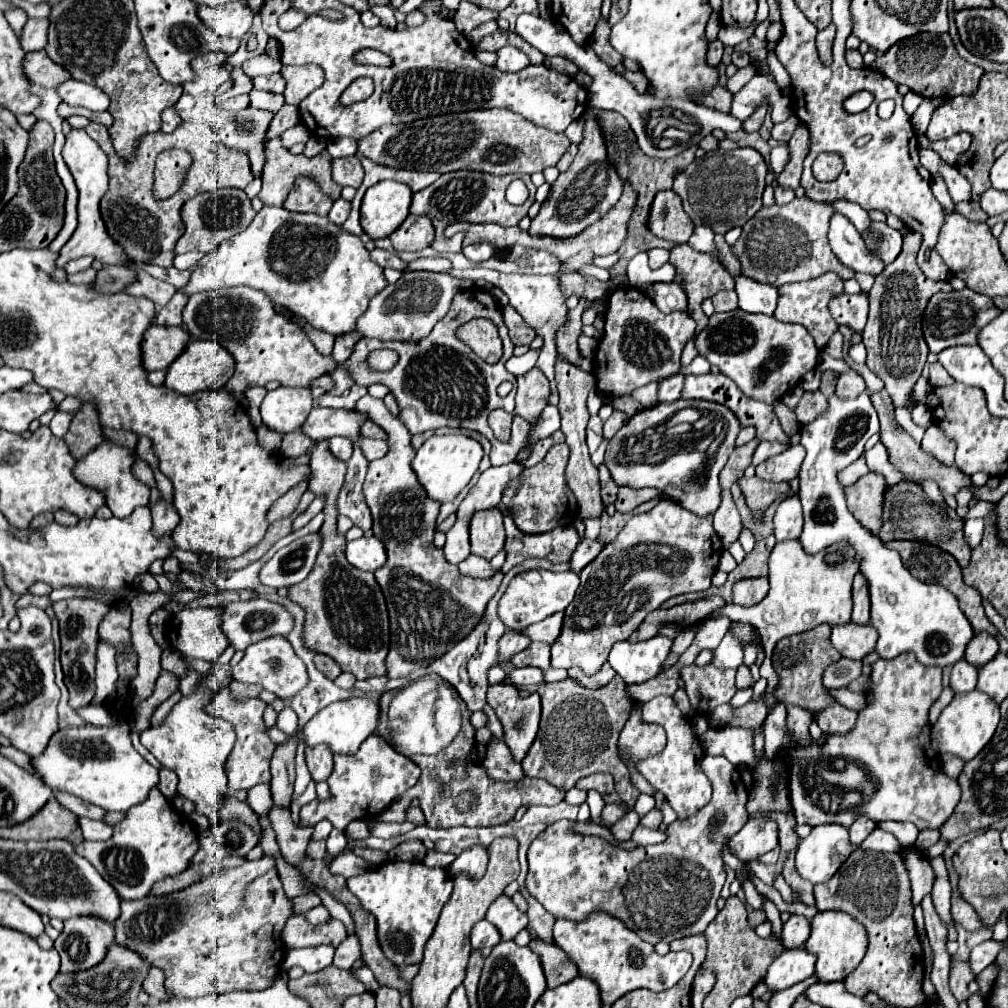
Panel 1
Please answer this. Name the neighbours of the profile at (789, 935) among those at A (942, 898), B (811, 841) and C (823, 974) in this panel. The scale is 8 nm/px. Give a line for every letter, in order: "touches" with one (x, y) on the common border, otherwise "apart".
A: apart
B: apart
C: touches (808, 935)

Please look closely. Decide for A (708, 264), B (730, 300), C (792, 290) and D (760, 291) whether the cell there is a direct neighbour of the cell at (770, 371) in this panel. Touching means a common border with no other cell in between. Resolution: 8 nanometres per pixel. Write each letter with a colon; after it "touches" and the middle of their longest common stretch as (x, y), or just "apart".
A: touches (705, 326)
B: touches (726, 311)
C: touches (803, 327)
D: touches (754, 312)

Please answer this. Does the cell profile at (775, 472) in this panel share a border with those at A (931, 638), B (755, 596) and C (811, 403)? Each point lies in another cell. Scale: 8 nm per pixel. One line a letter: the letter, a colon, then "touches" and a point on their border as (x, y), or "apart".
A: touches (803, 458)
B: apart
C: apart

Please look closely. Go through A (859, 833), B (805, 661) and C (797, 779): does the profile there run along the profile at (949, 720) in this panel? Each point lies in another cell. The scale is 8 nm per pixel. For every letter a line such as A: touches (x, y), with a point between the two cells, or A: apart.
A: apart
B: apart
C: touches (930, 735)

